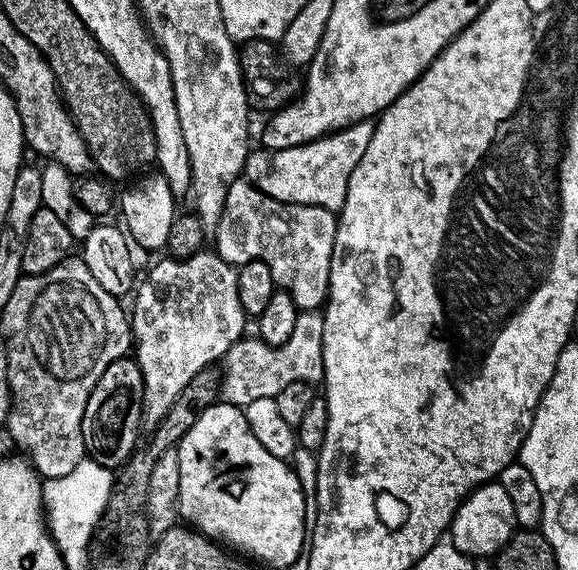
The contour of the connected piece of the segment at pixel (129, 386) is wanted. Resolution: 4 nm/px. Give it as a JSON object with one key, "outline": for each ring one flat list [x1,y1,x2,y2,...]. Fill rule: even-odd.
{"outline":[[129,356,115,360,99,376,99,384,95,384,83,412,81,435,88,461,103,464,111,471,121,468,139,446,137,433,143,430,142,408,143,376,139,364]]}

